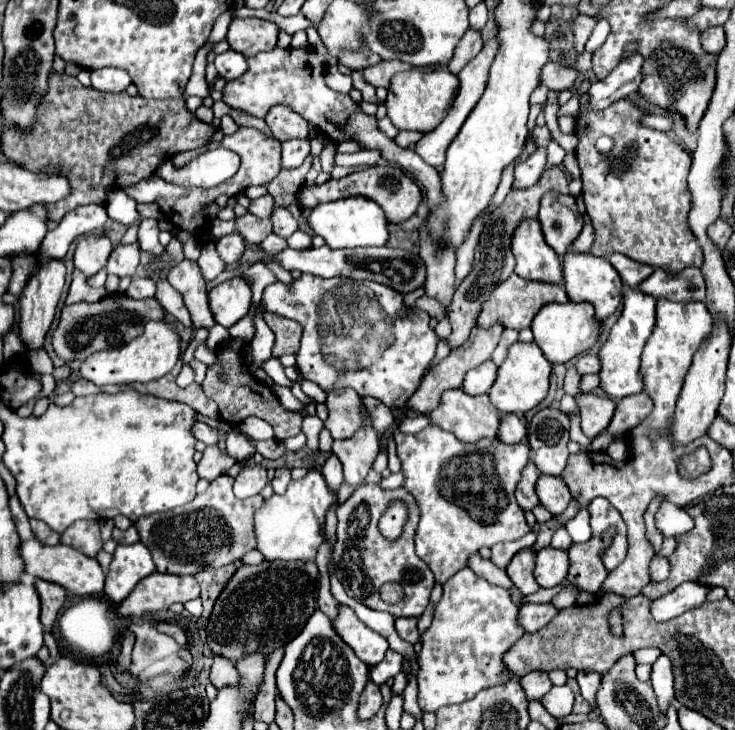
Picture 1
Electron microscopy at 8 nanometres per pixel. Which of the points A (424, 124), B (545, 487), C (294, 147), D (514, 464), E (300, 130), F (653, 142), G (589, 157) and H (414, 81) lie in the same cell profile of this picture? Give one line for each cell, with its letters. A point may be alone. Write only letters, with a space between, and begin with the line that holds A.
A H
B
C
D
E
F G

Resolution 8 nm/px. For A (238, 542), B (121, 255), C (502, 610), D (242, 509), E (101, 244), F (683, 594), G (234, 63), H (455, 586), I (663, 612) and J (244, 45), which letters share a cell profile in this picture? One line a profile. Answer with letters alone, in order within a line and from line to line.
A D
B
C H
E
F I
G
J

